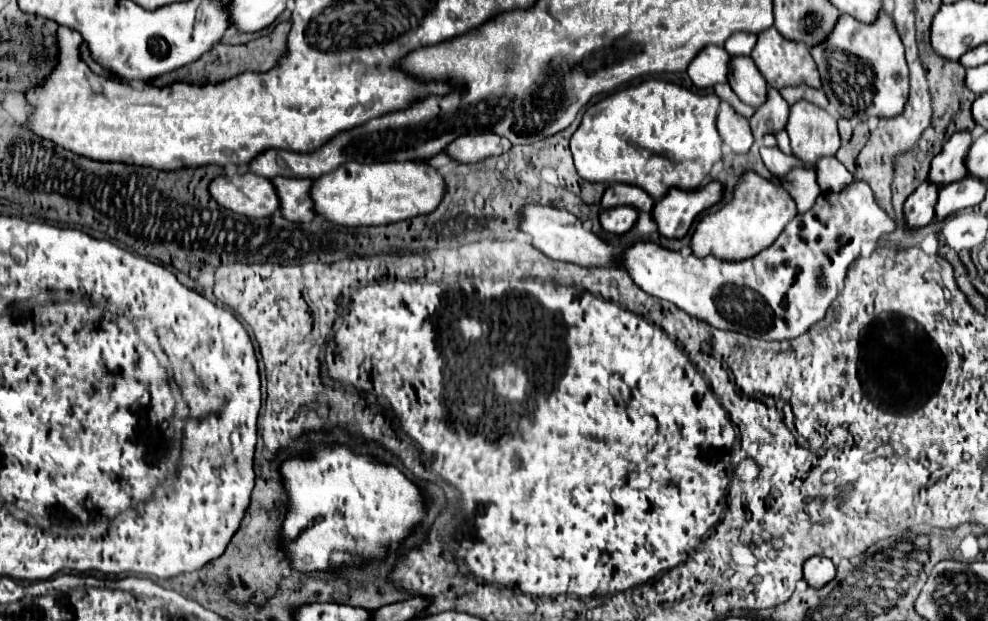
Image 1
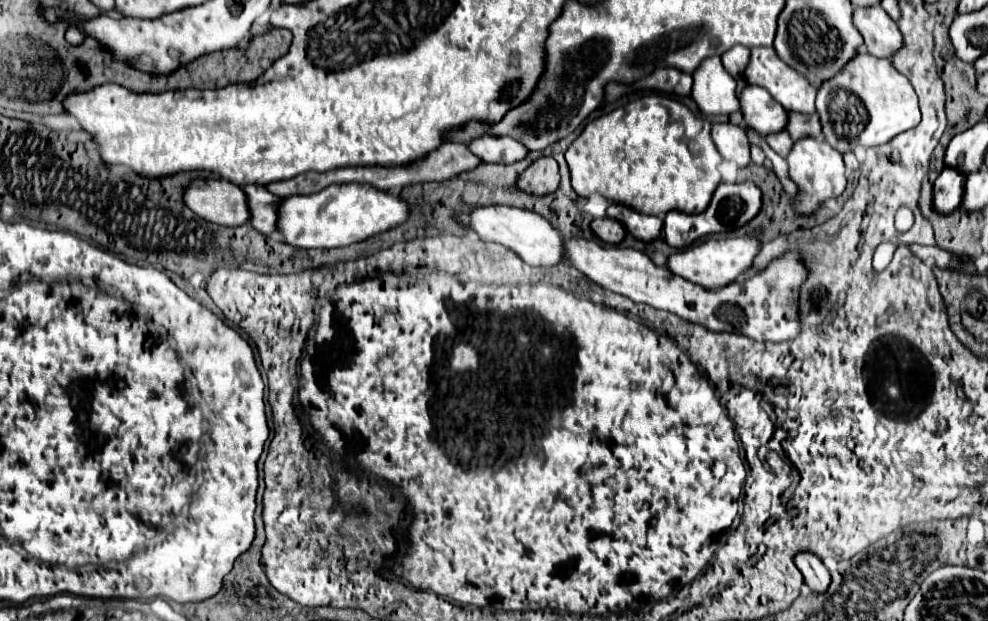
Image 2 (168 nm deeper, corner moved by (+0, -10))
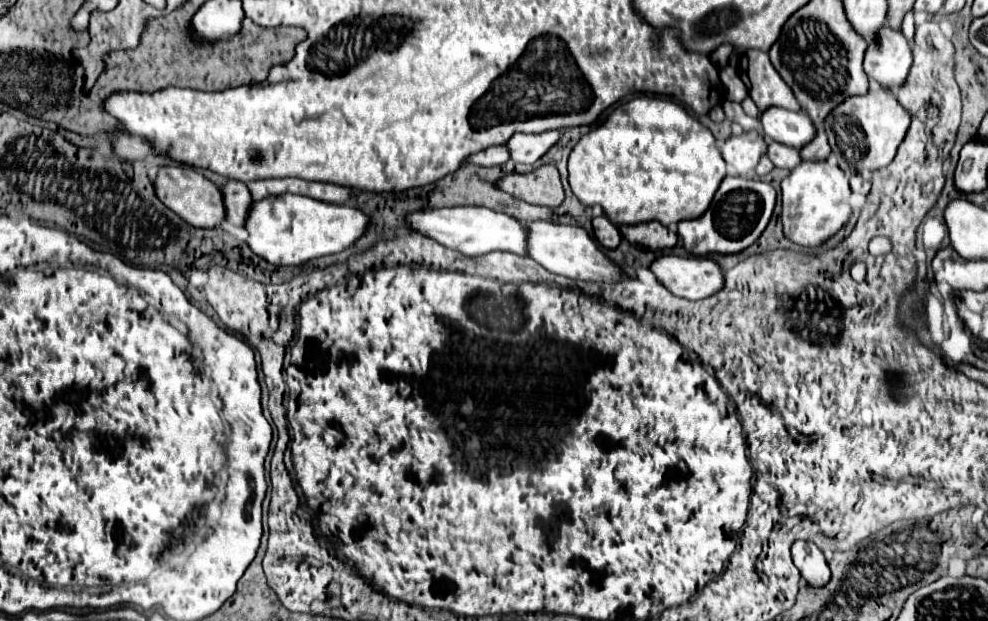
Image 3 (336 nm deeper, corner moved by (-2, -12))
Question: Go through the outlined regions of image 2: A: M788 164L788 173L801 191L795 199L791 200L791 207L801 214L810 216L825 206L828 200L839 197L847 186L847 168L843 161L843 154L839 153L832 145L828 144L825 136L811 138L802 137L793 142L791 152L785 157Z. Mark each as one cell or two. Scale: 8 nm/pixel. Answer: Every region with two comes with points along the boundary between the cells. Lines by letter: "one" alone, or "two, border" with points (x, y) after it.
A: one

